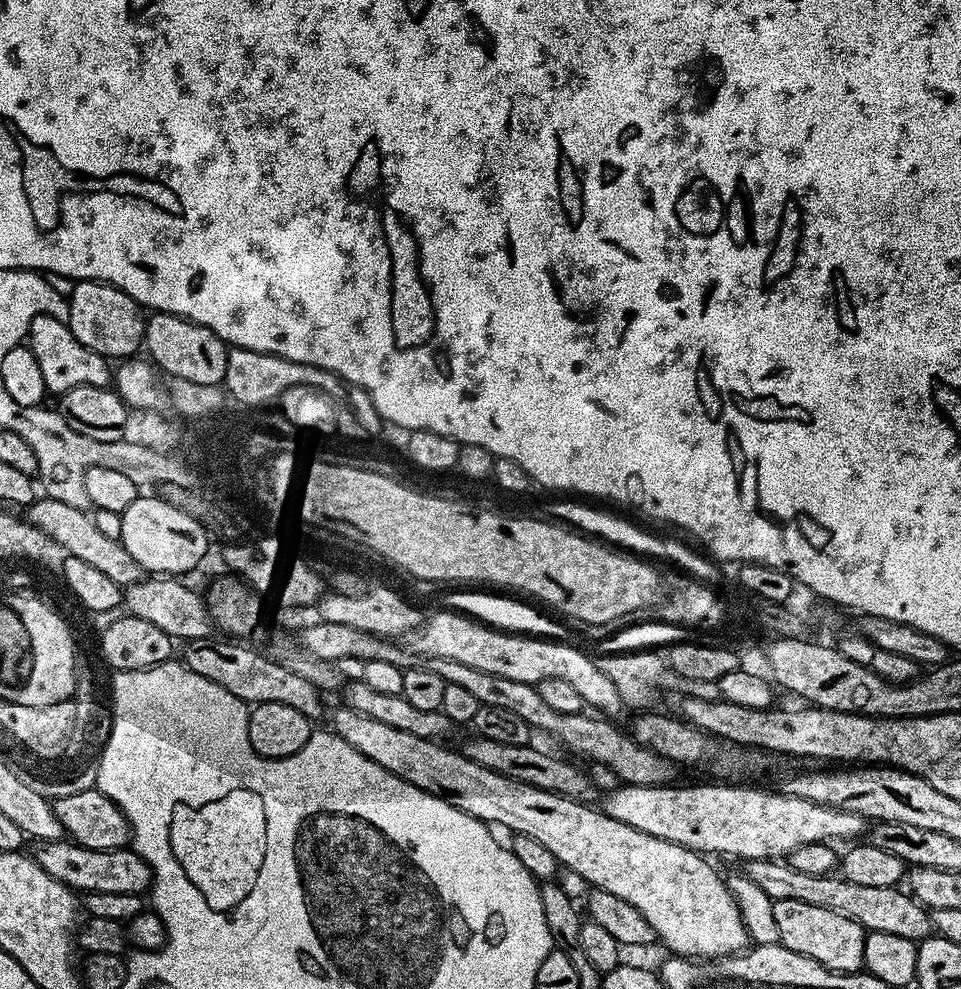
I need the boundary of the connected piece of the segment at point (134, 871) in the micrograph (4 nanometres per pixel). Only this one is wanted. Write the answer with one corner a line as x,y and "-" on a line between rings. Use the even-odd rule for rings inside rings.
71,839
42,840
35,845
34,858
50,878
80,894
141,894
152,887
152,868
131,847
118,850
90,850

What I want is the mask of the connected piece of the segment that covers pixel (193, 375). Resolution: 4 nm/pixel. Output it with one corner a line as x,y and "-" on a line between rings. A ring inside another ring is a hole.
156,312
147,317
144,344
155,367
160,370
165,368
168,376
186,378
190,382
223,385
229,345
201,324
193,324
191,320
172,316
168,312

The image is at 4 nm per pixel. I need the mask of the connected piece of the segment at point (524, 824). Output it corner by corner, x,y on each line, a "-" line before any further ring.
339,706
332,712
331,731
337,736
341,736
346,743
354,746
354,750
358,750
366,758
370,758
370,762
374,762
378,766
382,766
382,770
386,770
390,774
394,774
403,780
409,780
414,786
418,786
423,792
429,792
435,796
440,796
446,802
450,802
450,806
454,806
458,810
462,810
466,814
470,814
474,818
484,821
489,826
497,826
501,824
504,828
509,828
509,833
518,836
529,836
530,838
538,838
538,842
542,842
542,846
546,846
546,850
550,850
550,854
554,854
554,858
563,867
570,870
578,870
578,874
582,874
582,878
586,878
586,882
592,888
601,888
602,890
610,890
610,894
618,894
618,898
622,898
622,902
630,902
630,906
634,906
634,910
638,910
638,914
642,914
642,918
646,918
646,922
650,922
650,926
654,926
656,939
662,945
665,944
669,949
669,953
686,956
689,958
715,958
717,956
735,956
747,949
750,944
747,928
744,925
742,914
739,912
739,906
736,904
735,897
732,896
731,890
728,888
725,877
719,876
710,865
707,864
705,857
699,852
692,852
689,848
678,846
674,842
666,842
662,838
654,838
650,834
642,834
642,830
634,830
634,826
626,826
626,822
618,822
614,818
610,818
599,807
587,808
587,803
579,800
571,800
568,796
559,796
553,792
547,792
541,788
535,788
529,784
523,784
517,780
506,778
502,774
494,774
494,770
486,770
486,766
478,766
478,762
474,762
470,758
464,756
463,751
452,748
443,748
443,743
436,740
427,740
426,738
418,738
414,734
406,734
406,730
394,730
394,726
386,726
386,722
377,722
374,718
366,718
364,714
358,714
354,710
350,710
347,706

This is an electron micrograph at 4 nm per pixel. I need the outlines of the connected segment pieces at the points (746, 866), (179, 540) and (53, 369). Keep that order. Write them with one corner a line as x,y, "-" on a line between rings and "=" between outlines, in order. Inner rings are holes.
745,860
742,864
745,876
760,886
773,902
778,900
797,900
810,906
822,906
858,922
868,932
898,934
913,942
928,939
933,935
934,925
929,909
899,887
858,886
858,882
845,880
839,874
819,876
818,874
801,874
794,870
790,862
779,860
=
137,495
134,502
124,512
122,518
122,534
119,540
126,550
142,566
145,573
163,574
168,578
180,578
191,568
196,568
204,560
208,552
209,533
204,527
178,506
170,506
170,502
161,500
159,495
=
47,314
34,317
28,327
26,347
32,351
34,358
38,358
42,382
46,382
49,393
63,394
74,390
74,386
106,388
113,383
114,372
109,361
94,350
82,346
82,342
74,338
72,329
63,320

